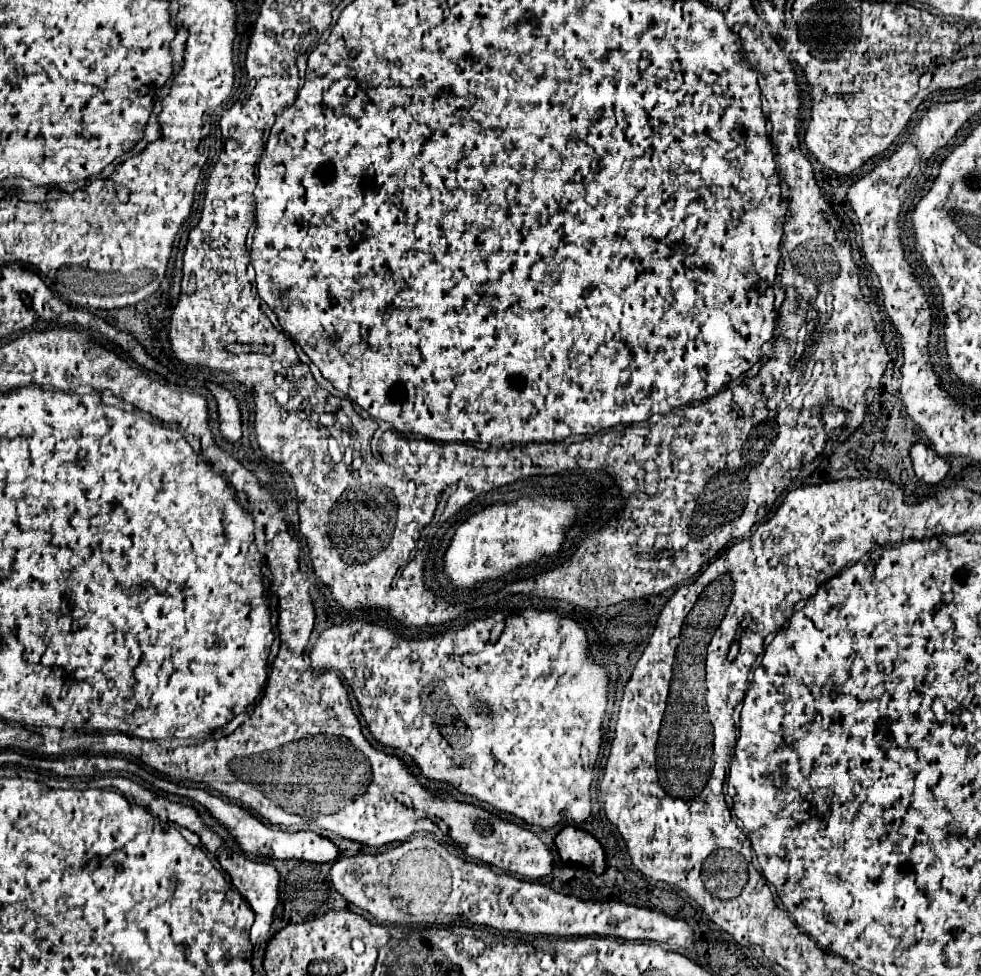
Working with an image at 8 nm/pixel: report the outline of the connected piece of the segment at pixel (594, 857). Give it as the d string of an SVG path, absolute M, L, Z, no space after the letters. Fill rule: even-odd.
M563 827L555 837L555 847L565 863L581 863L595 873L603 873L607 867L599 841L579 827Z

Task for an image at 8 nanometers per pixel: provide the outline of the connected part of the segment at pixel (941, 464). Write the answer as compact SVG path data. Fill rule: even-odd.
M915 445L911 449L911 457L913 457L913 469L917 473L917 477L929 485L939 483L947 471L949 471L949 463L945 459L941 459L933 449L929 449L927 445Z

